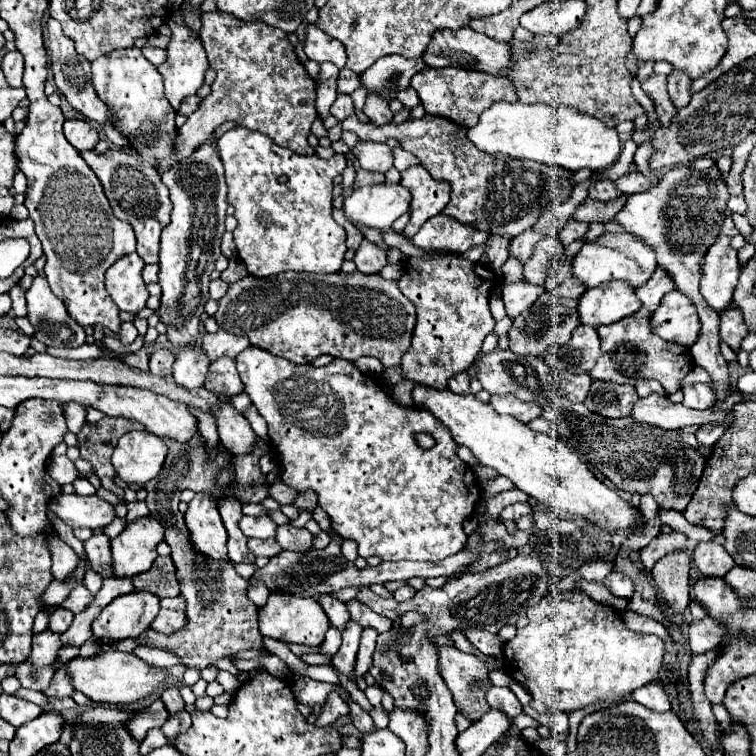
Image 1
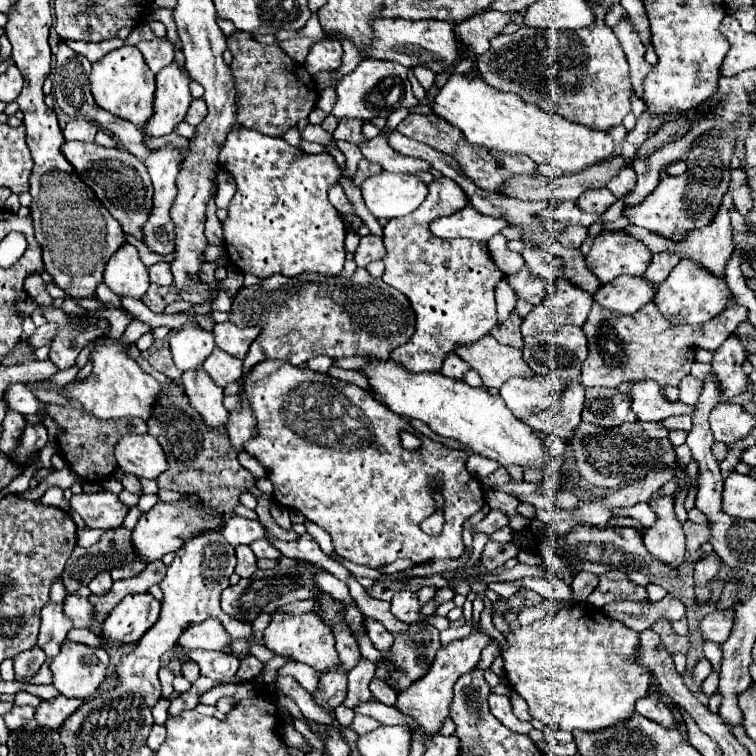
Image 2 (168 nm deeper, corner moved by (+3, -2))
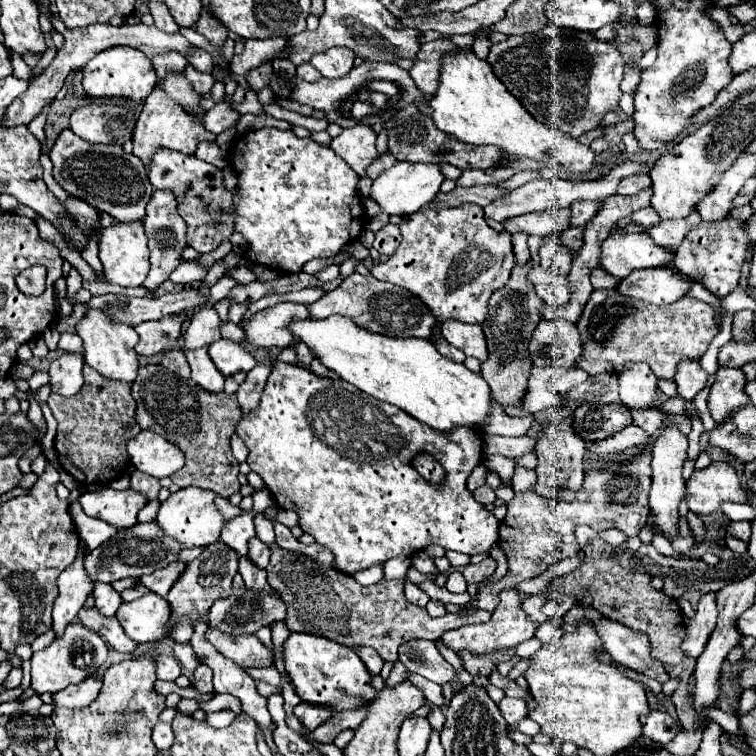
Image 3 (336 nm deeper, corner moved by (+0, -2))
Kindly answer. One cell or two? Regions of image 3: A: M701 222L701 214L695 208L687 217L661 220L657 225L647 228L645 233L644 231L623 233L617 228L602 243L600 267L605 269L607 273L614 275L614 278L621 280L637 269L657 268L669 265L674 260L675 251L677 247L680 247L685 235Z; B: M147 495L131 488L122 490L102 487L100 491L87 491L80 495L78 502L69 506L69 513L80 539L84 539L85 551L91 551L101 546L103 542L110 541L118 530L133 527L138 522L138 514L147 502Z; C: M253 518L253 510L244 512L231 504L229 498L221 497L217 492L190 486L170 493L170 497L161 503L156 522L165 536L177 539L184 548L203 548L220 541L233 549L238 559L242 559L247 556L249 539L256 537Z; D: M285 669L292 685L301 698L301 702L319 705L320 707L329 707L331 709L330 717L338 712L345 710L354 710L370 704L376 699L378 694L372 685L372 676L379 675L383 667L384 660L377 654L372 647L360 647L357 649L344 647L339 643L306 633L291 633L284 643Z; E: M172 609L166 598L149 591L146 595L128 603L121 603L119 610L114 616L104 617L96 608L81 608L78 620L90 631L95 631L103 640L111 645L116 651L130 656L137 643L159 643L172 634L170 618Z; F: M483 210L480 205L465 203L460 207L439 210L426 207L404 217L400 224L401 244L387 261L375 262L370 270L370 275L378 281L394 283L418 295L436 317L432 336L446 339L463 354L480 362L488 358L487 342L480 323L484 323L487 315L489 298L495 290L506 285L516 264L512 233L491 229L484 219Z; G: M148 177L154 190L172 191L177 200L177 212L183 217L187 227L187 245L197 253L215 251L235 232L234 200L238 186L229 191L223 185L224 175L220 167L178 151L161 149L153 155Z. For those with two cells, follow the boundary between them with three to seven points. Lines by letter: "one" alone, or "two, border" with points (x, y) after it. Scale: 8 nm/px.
A: two, border (646, 232), (658, 245), (667, 246), (674, 251)
B: two, border (78, 501), (80, 507), (88, 516), (105, 520), (118, 529)
C: two, border (244, 512), (231, 518), (220, 529), (218, 540)
D: two, border (354, 649), (362, 662), (372, 675)
E: two, border (114, 615), (124, 632), (137, 642)
F: two, border (479, 324), (463, 322), (457, 318), (447, 318), (439, 326), (442, 337)
G: one

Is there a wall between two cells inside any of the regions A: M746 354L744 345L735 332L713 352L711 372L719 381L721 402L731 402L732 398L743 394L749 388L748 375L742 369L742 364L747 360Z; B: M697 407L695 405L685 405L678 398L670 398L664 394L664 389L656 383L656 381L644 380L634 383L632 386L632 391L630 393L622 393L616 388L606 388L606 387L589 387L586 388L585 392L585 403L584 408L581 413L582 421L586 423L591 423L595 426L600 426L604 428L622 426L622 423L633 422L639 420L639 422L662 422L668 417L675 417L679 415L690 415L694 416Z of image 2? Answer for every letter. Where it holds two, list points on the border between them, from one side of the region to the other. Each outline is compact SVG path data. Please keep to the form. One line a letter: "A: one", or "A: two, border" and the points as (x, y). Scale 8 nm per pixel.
A: one
B: two, border (629, 393), (631, 410), (637, 419)

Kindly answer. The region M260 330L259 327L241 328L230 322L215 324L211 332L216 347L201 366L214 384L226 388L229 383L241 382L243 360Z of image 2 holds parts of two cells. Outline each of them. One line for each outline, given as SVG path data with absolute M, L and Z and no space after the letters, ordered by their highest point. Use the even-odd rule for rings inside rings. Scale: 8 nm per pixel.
M223 322L215 324L211 332L216 347L236 356L238 360L244 360L251 343L257 339L260 330L259 327L246 326L246 328L241 328L237 324Z
M215 347L201 366L203 371L220 387L226 388L229 383L241 382L243 360Z

